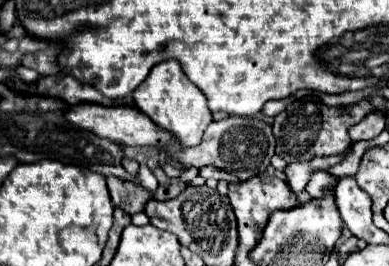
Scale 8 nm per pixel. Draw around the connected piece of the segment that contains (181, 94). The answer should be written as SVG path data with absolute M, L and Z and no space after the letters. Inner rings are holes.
M174 59L154 65L148 77L142 81L142 85L136 87L132 97L136 107L142 113L146 113L156 125L176 135L176 139L184 149L196 147L202 141L206 127L212 123L212 113L208 109L206 95L184 75L180 63L176 63Z

